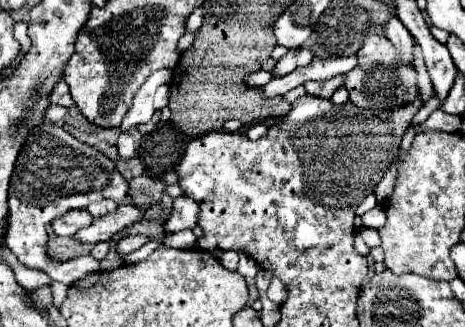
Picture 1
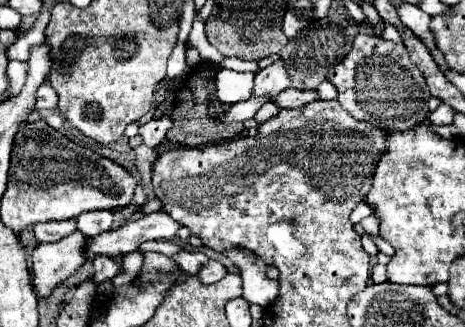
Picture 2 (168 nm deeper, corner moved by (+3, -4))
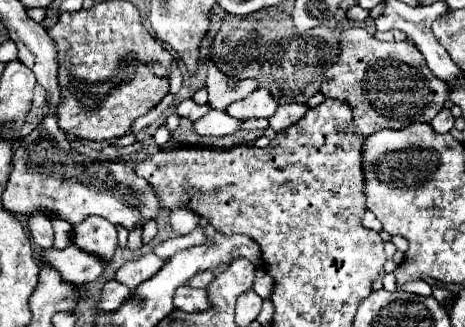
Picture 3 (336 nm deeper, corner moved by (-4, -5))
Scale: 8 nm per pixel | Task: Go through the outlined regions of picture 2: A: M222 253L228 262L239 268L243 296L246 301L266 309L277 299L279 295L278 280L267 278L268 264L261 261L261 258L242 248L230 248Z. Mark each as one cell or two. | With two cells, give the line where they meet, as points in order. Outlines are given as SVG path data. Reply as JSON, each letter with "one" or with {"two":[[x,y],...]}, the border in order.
{"A":"one"}

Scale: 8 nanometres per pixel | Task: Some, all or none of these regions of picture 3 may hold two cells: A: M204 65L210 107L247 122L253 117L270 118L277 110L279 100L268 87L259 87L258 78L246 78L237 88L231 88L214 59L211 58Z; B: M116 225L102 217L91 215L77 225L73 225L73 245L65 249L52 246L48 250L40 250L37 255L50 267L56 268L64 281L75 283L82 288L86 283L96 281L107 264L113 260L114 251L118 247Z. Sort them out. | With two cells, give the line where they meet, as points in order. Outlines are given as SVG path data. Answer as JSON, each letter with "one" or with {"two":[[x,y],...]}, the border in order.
{"A":{"two":[[259,87],[244,97],[234,100],[225,110]]},"B":{"two":[[73,244],[93,254],[97,254],[106,264]]}}

